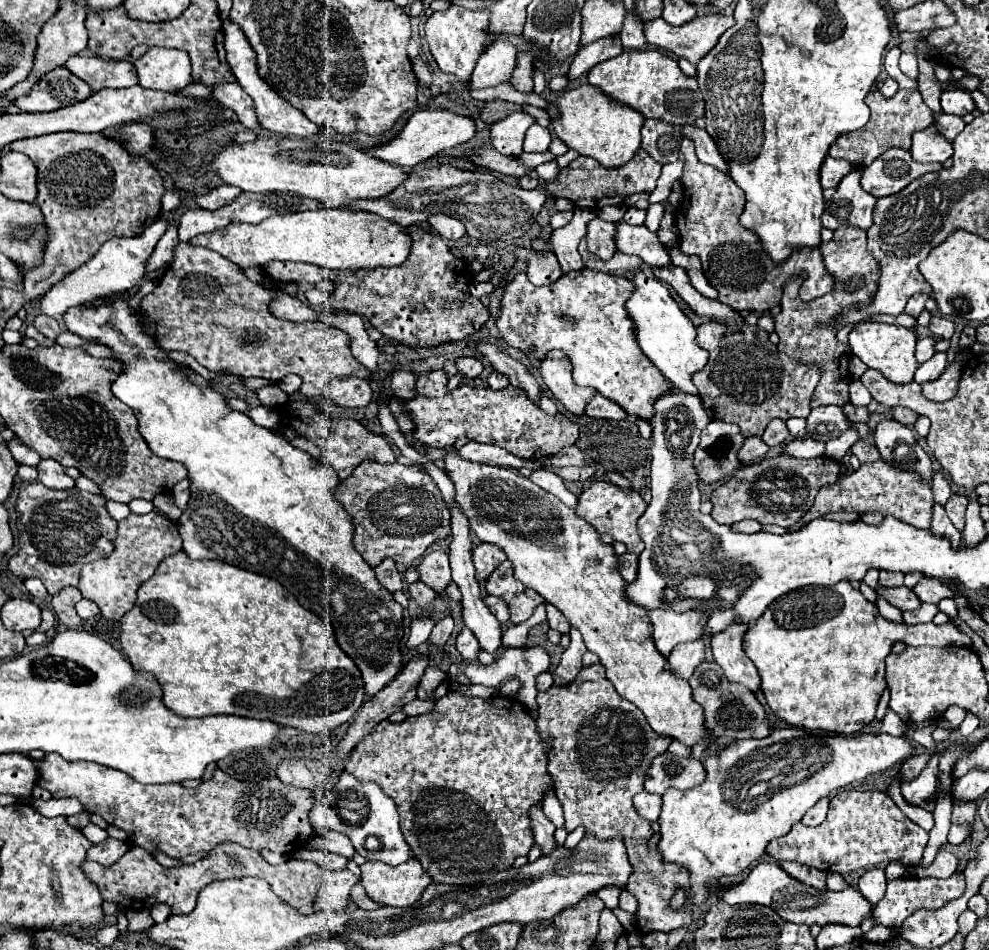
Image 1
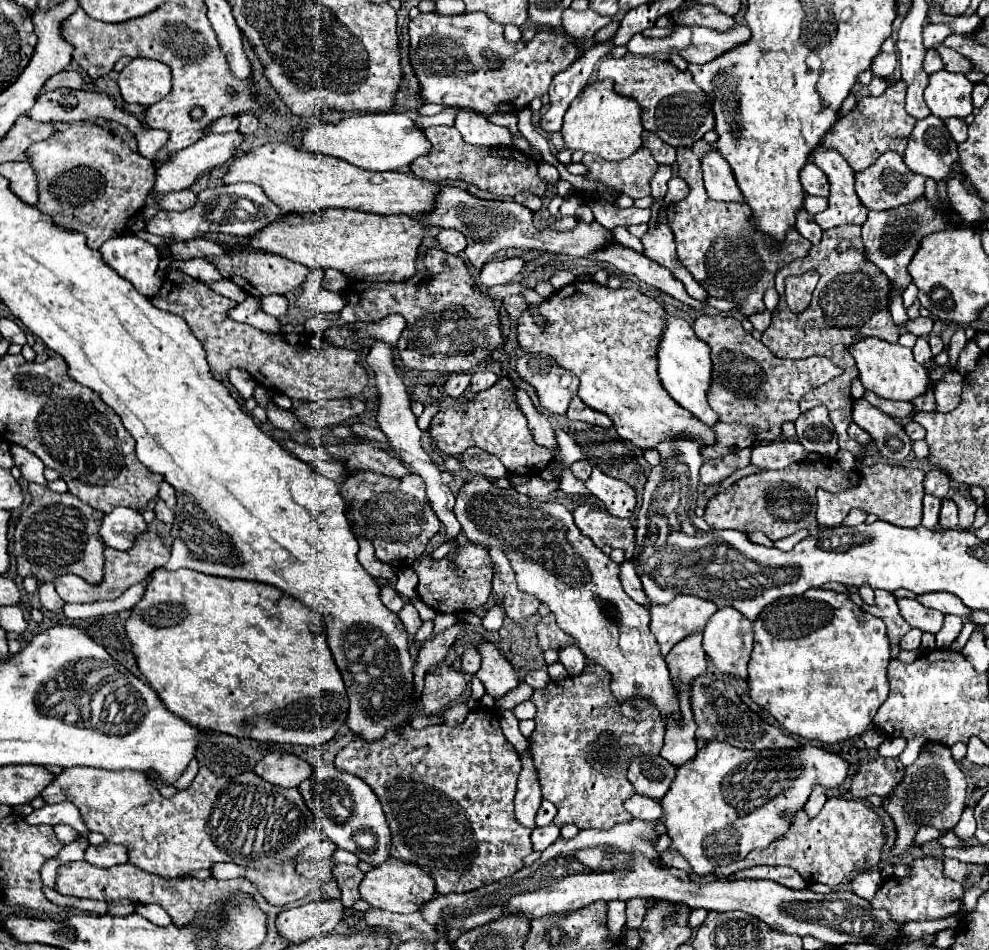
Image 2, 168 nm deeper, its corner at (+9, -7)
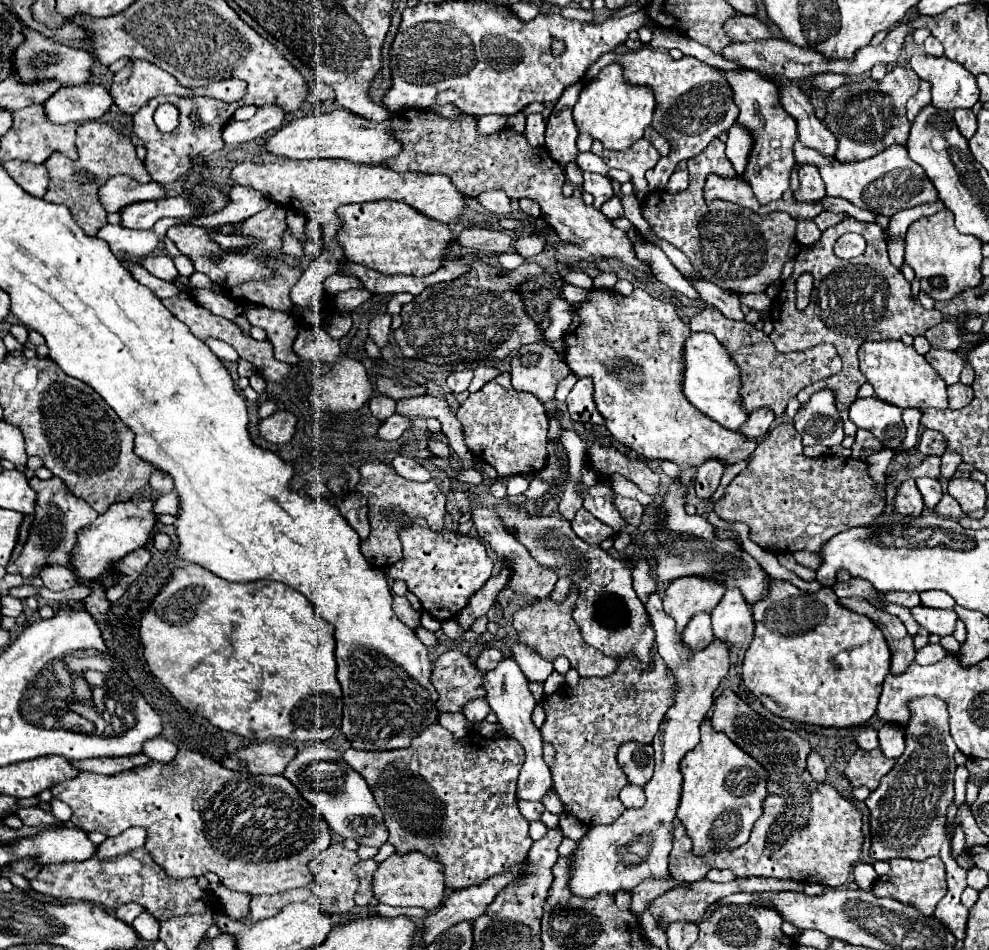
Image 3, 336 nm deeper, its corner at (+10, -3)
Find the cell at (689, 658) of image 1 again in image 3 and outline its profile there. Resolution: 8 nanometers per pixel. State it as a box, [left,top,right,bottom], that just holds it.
[682,612,712,650]

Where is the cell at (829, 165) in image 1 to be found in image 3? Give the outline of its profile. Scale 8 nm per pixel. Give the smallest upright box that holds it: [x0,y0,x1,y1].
[794,164,826,202]

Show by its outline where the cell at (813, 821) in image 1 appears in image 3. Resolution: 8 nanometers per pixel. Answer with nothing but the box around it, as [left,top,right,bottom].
[808,752,826,782]

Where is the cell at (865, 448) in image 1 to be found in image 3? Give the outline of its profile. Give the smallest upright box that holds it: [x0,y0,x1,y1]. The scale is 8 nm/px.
[770,218,942,436]

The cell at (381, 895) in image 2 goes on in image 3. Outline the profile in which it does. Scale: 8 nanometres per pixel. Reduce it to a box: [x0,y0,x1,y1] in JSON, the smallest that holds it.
[372,852,444,910]

